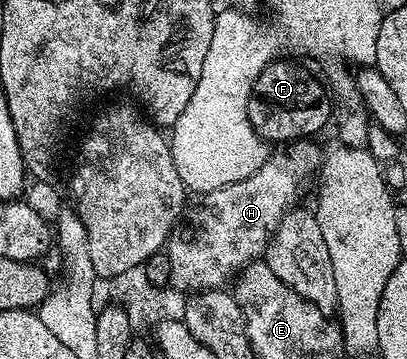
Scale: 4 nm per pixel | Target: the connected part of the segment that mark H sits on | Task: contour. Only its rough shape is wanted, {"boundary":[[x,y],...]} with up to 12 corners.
{"boundary":[[291,142],[201,195],[168,250],[173,289],[217,290],[265,255],[321,167]]}

